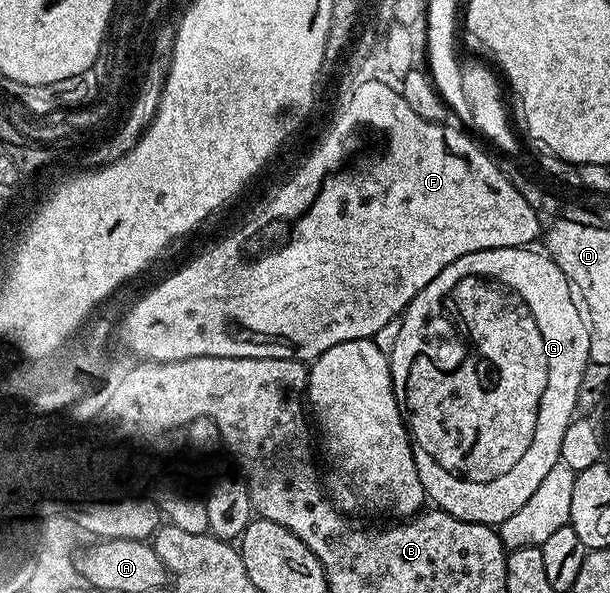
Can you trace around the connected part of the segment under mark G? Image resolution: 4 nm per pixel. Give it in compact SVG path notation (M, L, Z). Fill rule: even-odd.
M532 247L487 249L462 255L462 259L450 263L450 267L440 272L404 310L392 353L390 349L392 389L402 402L402 416L427 500L443 513L470 523L500 526L503 521L510 519L510 515L514 515L514 511L518 511L518 507L524 506L534 491L538 491L550 467L561 461L562 435L566 435L566 427L577 416L578 383L582 383L582 371L590 363L588 323L574 296L573 286L551 257L543 252L535 253L534 250Z

